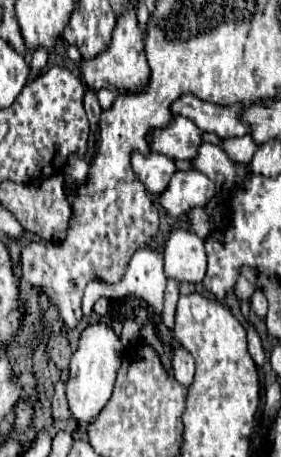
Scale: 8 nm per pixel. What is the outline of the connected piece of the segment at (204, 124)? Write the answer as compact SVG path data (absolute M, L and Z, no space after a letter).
M182 95L178 101L170 105L172 113L180 113L182 117L194 121L200 131L216 133L218 137L242 137L250 133L250 127L240 121L244 111L242 105L222 107L214 103L206 103L194 95Z

